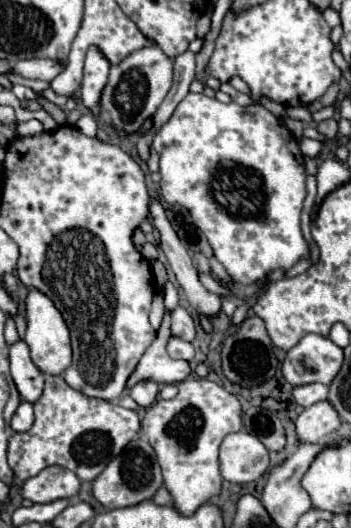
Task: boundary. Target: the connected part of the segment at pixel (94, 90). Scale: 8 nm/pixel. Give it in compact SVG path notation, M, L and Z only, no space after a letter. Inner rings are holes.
M90 48L86 54L84 80L80 88L80 98L88 110L98 106L102 88L106 86L106 80L108 80L108 72L110 72L110 62L100 54L98 48Z

